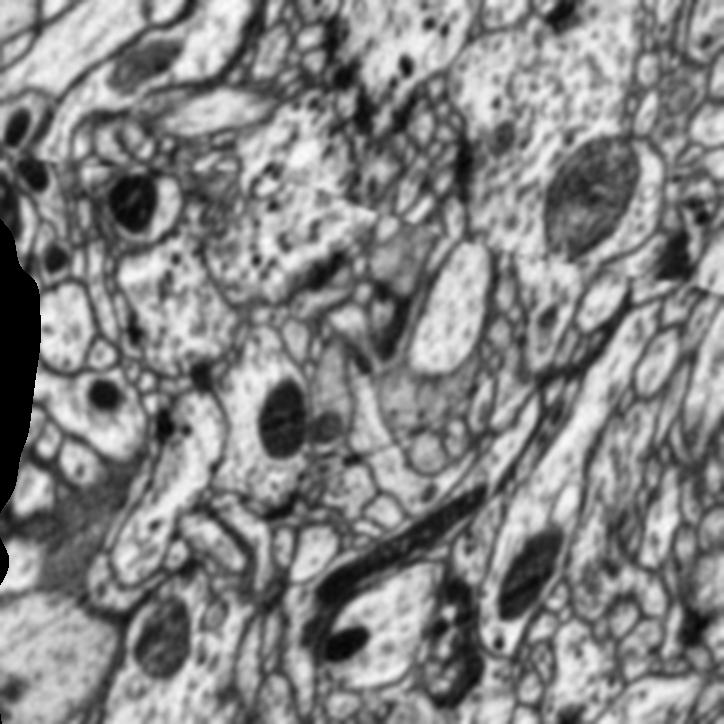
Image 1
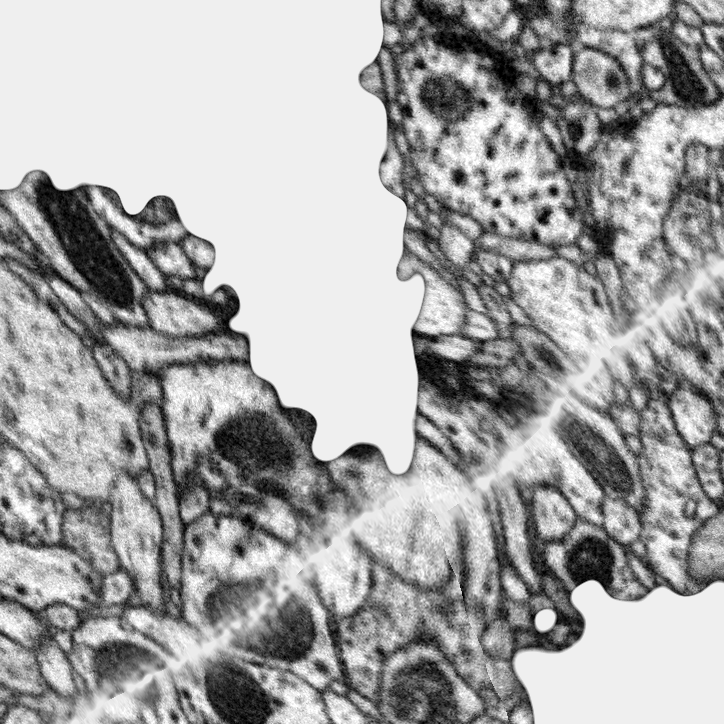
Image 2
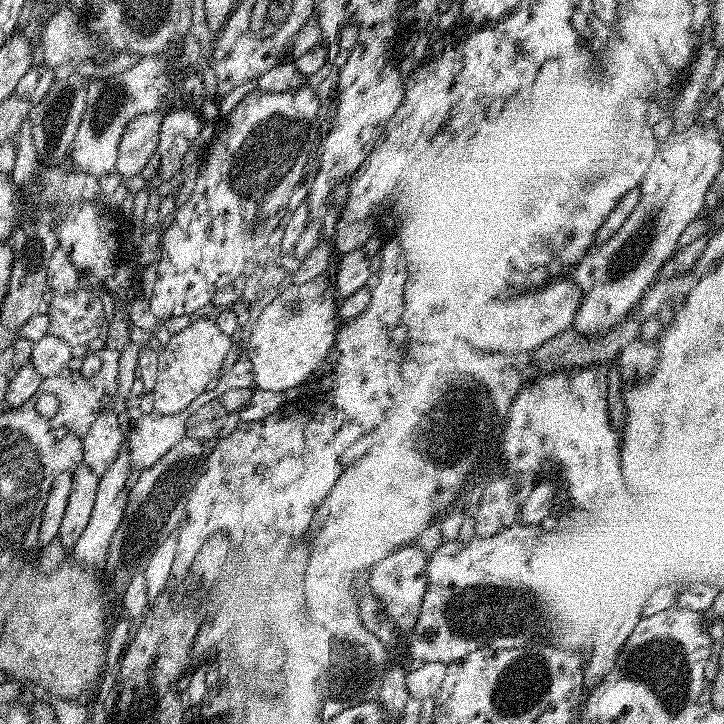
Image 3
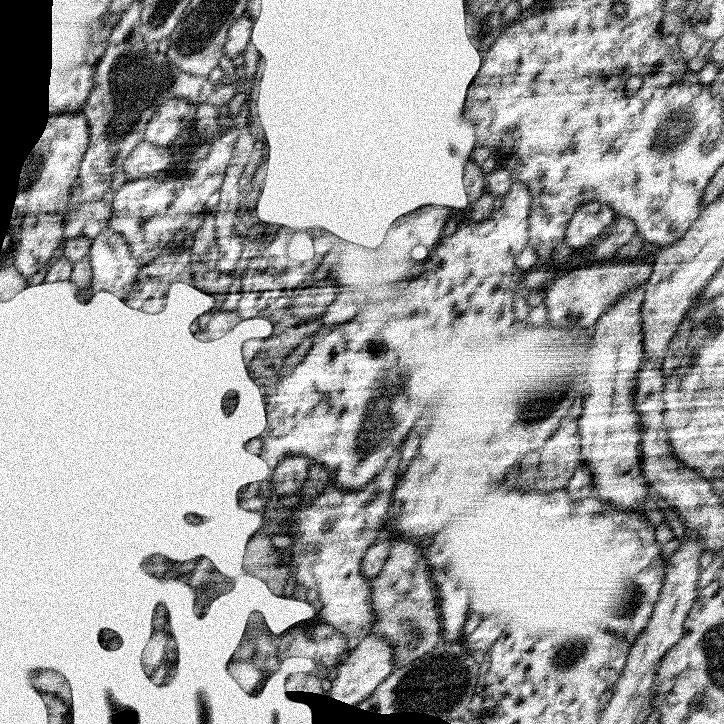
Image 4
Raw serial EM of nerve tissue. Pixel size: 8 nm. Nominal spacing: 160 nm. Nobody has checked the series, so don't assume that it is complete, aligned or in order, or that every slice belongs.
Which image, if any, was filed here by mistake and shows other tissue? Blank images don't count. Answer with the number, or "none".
none

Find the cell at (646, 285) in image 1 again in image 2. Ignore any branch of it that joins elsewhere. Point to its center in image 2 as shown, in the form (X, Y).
(170, 259)

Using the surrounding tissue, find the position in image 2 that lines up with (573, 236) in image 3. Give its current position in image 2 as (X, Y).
(152, 253)

